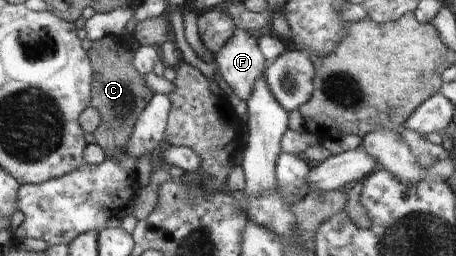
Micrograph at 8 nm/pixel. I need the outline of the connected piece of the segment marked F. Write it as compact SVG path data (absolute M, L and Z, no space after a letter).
M237 29L237 34L214 57L224 82L240 100L248 100L268 66L260 41L246 30Z

